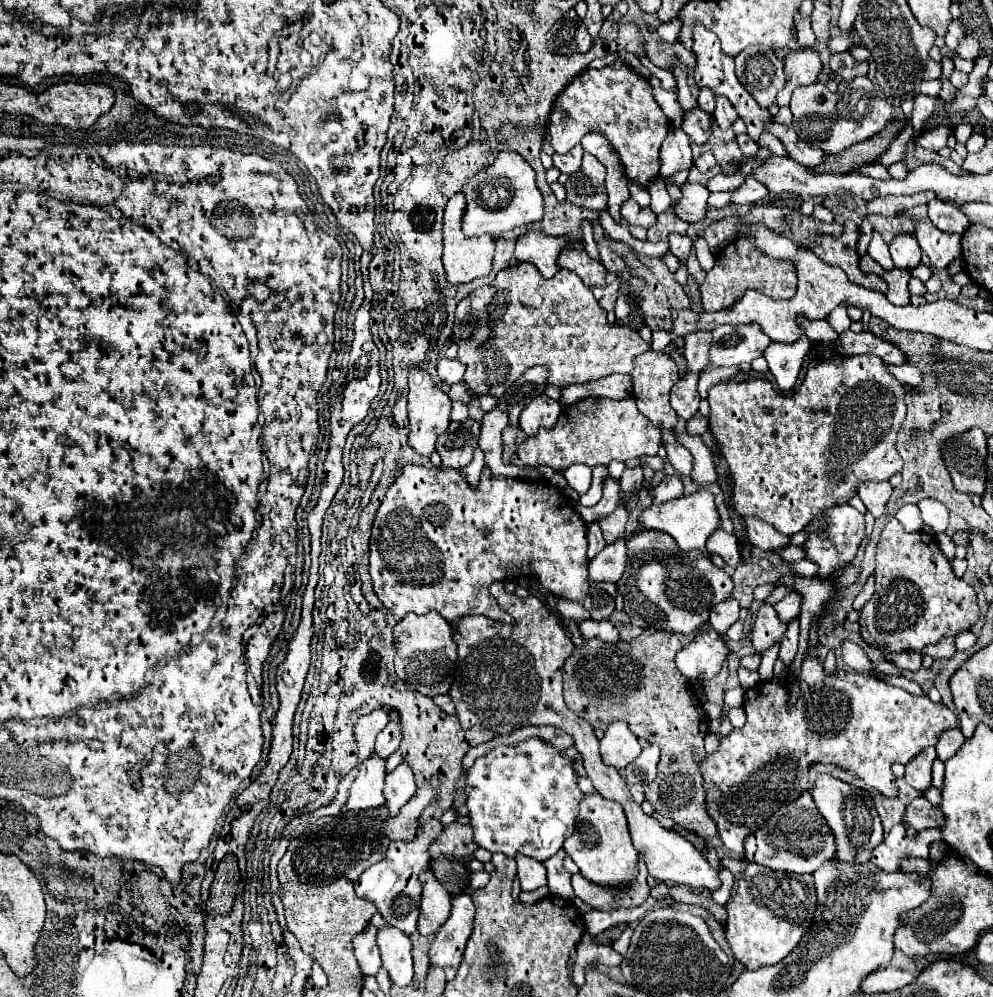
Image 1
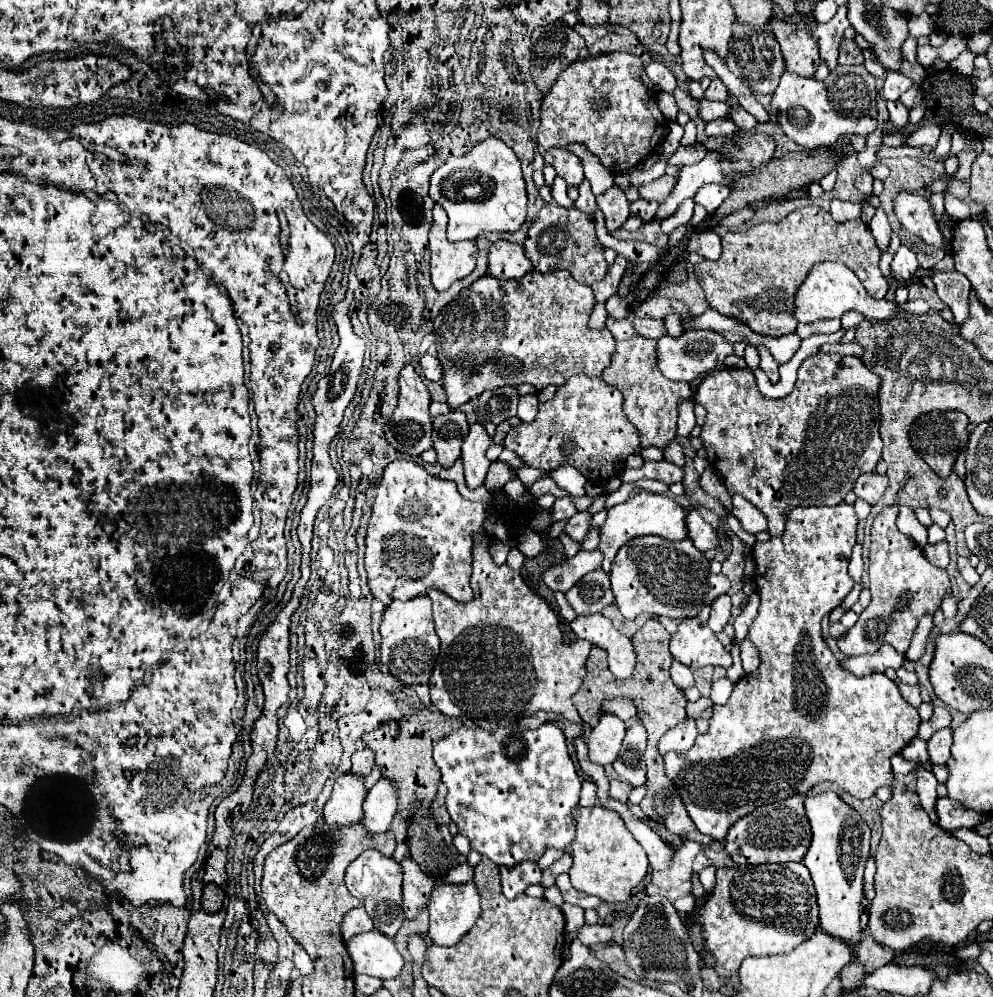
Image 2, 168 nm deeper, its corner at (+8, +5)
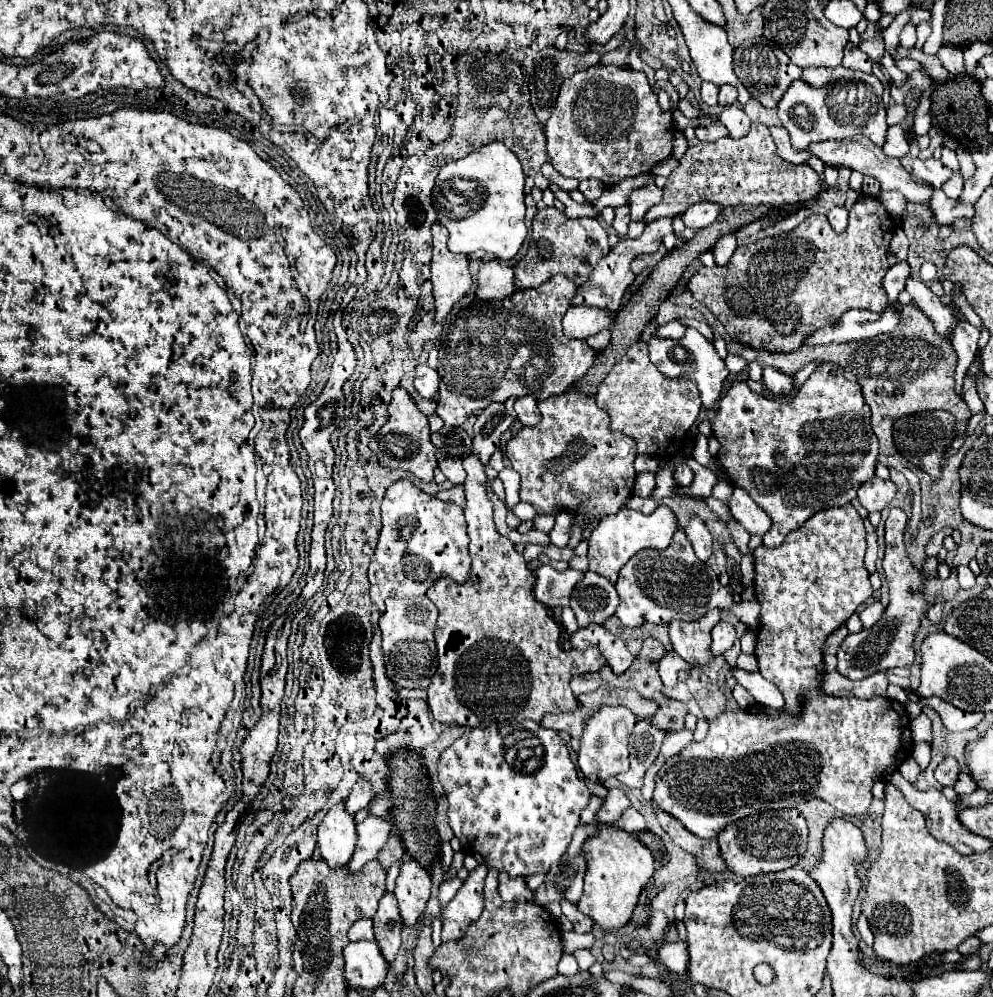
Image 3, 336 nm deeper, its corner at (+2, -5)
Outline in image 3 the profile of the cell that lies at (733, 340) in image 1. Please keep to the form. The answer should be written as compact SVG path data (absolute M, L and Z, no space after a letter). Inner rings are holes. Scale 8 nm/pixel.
M688 328L686 334L680 340L676 340L676 338L660 340L656 336L650 336L648 344L650 344L650 360L652 360L652 364L666 378L684 378L684 380L694 382L698 386L698 390L700 390L702 406L704 408L712 408L716 404L716 400L722 394L724 380L726 380L726 376L730 372L728 372L724 360L718 356L714 344L708 338L704 338L696 328Z

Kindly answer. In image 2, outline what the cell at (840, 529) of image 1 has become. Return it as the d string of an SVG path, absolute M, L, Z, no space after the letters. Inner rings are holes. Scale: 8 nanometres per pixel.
M840 502L838 506L806 506L806 508L794 508L788 518L786 518L786 528L784 534L778 538L770 538L766 542L756 542L752 548L752 556L756 562L756 570L752 576L752 584L754 590L760 596L760 606L758 606L758 618L754 620L754 624L748 630L748 640L752 640L752 644L756 644L756 648L760 650L760 666L756 672L752 674L744 674L736 686L732 696L728 698L726 704L714 704L712 706L712 718L710 718L710 728L706 734L700 734L696 738L696 744L688 750L688 752L666 752L664 754L664 772L666 776L674 782L676 790L682 788L680 798L688 810L690 820L694 822L694 826L702 832L708 834L712 840L722 842L722 836L726 836L726 828L730 828L730 824L734 824L734 820L738 820L738 816L746 816L746 812L752 812L758 806L770 804L770 802L778 802L778 800L786 800L794 794L806 794L808 790L812 790L814 786L822 784L822 782L834 782L838 784L844 792L852 794L858 800L866 800L870 796L874 796L876 788L886 786L886 780L890 780L892 768L888 768L888 760L898 754L912 738L916 738L918 734L918 726L920 726L920 716L918 710L912 708L902 696L898 686L886 676L886 674L868 674L868 676L854 676L846 670L840 668L840 662L834 658L834 654L830 652L830 648L824 644L822 634L820 634L820 622L824 616L828 616L836 606L842 604L842 600L848 596L848 592L854 586L854 580L848 574L848 562L850 562L850 554L852 548L856 544L856 526L858 526L858 518L856 512L850 504Z

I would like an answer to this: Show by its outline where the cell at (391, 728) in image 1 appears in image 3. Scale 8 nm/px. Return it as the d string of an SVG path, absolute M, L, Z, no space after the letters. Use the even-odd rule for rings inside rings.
M360 776L358 782L354 784L348 800L346 800L346 808L348 808L350 812L358 812L358 810L362 810L362 808L368 806L368 802L372 800L372 796L374 796L372 784L368 782L366 776Z

